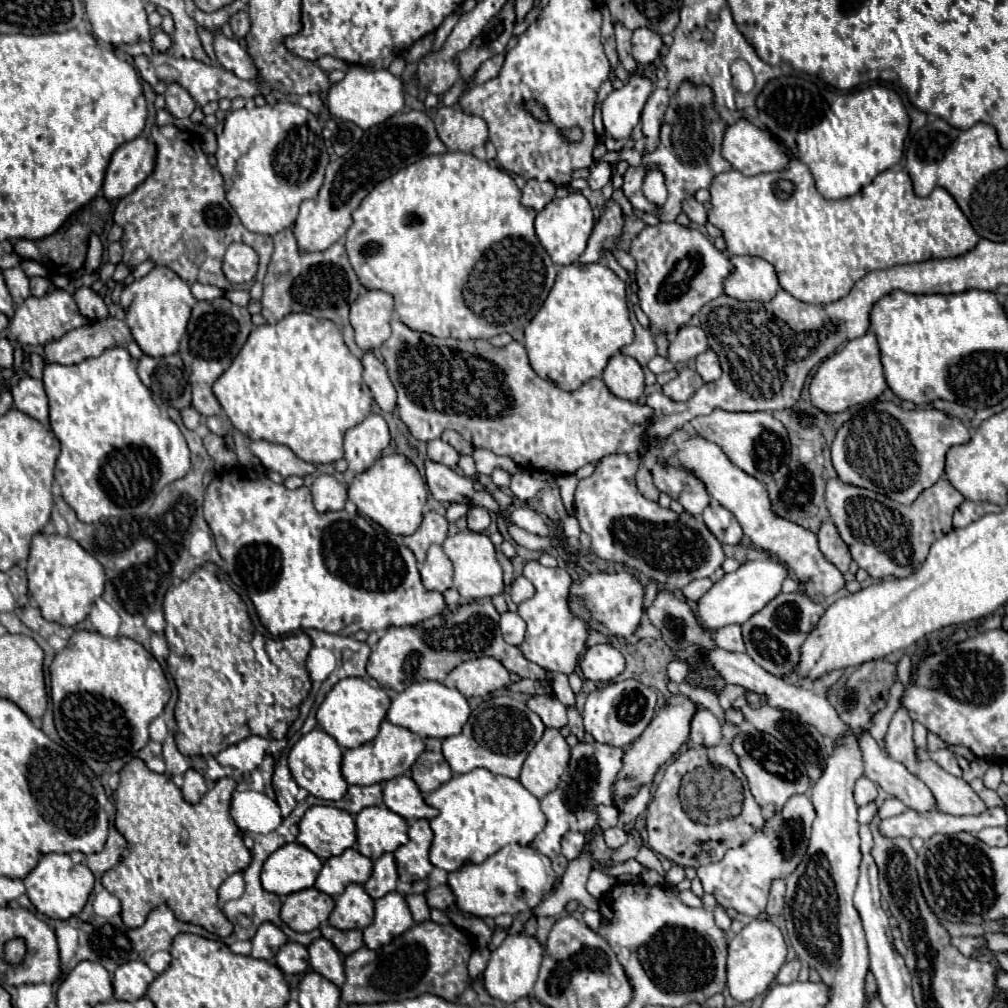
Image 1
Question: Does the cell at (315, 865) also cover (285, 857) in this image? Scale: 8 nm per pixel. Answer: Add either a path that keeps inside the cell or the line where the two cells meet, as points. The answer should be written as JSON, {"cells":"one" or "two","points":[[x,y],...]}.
{"cells":"one","points":[[295,866]]}

